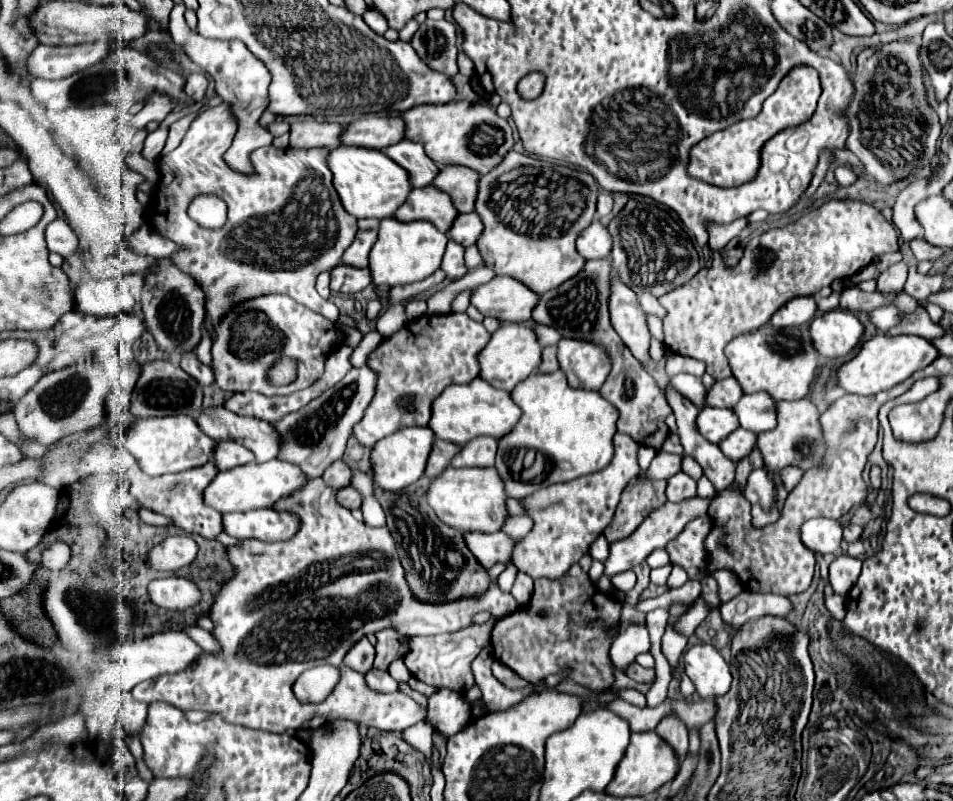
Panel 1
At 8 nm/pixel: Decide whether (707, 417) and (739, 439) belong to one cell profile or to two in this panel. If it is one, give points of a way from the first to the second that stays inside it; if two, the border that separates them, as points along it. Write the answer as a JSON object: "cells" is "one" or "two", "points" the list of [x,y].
{"cells":"two","points":[[718,445],[722,440],[724,440],[724,438],[726,438],[726,436],[729,436],[732,432],[734,432],[734,430],[737,430],[739,427]]}

